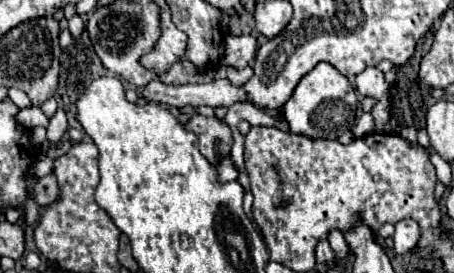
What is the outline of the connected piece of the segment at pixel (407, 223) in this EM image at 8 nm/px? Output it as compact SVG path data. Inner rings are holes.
M404 219L396 223L396 233L394 233L394 251L396 253L406 253L416 247L420 239L420 227L412 219Z

